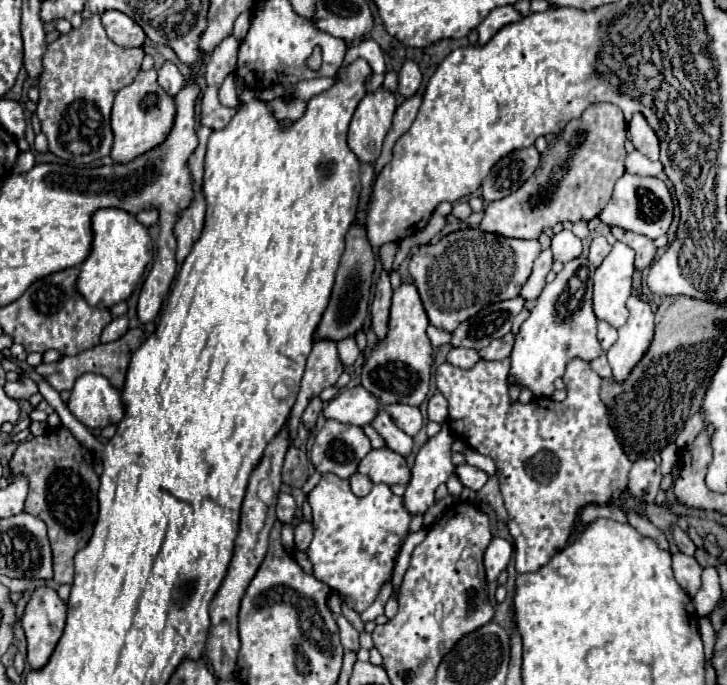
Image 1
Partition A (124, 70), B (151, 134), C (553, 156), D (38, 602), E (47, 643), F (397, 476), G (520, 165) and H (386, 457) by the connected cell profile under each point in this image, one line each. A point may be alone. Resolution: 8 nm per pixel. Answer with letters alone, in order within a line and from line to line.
A
B
C
D E
F H
G

